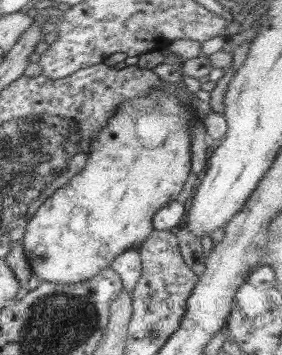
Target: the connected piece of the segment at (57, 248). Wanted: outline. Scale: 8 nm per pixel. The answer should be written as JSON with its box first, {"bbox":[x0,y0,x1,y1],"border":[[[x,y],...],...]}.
{"bbox":[23,82,193,284],"border":[[[164,82],[158,88],[150,90],[147,94],[139,98],[126,100],[115,112],[114,115],[108,120],[108,123],[94,134],[92,142],[91,153],[85,161],[85,167],[73,177],[71,181],[63,188],[57,190],[41,207],[37,213],[29,220],[26,225],[26,234],[23,239],[25,246],[24,253],[30,264],[32,274],[34,274],[40,281],[52,282],[53,284],[75,284],[90,279],[92,276],[103,272],[117,258],[118,254],[127,252],[128,250],[138,250],[141,245],[145,243],[145,239],[153,233],[153,217],[155,213],[165,209],[165,206],[177,198],[183,186],[185,185],[189,173],[191,172],[191,137],[190,137],[190,120],[192,119],[193,106],[190,98],[184,94],[182,88]]]}

